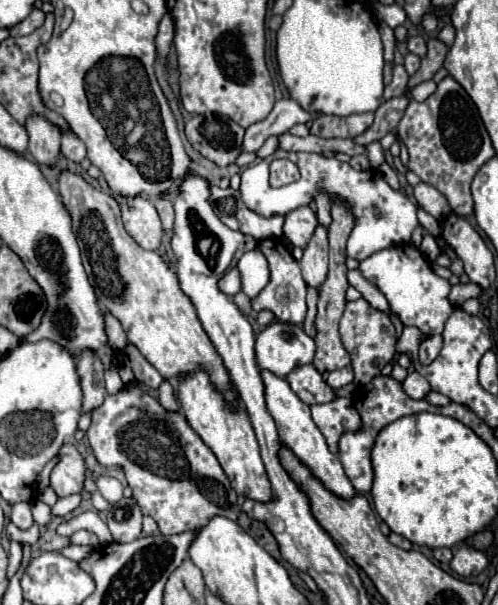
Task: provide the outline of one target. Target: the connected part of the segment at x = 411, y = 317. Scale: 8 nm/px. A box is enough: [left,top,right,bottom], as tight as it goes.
[359,244,453,364]

